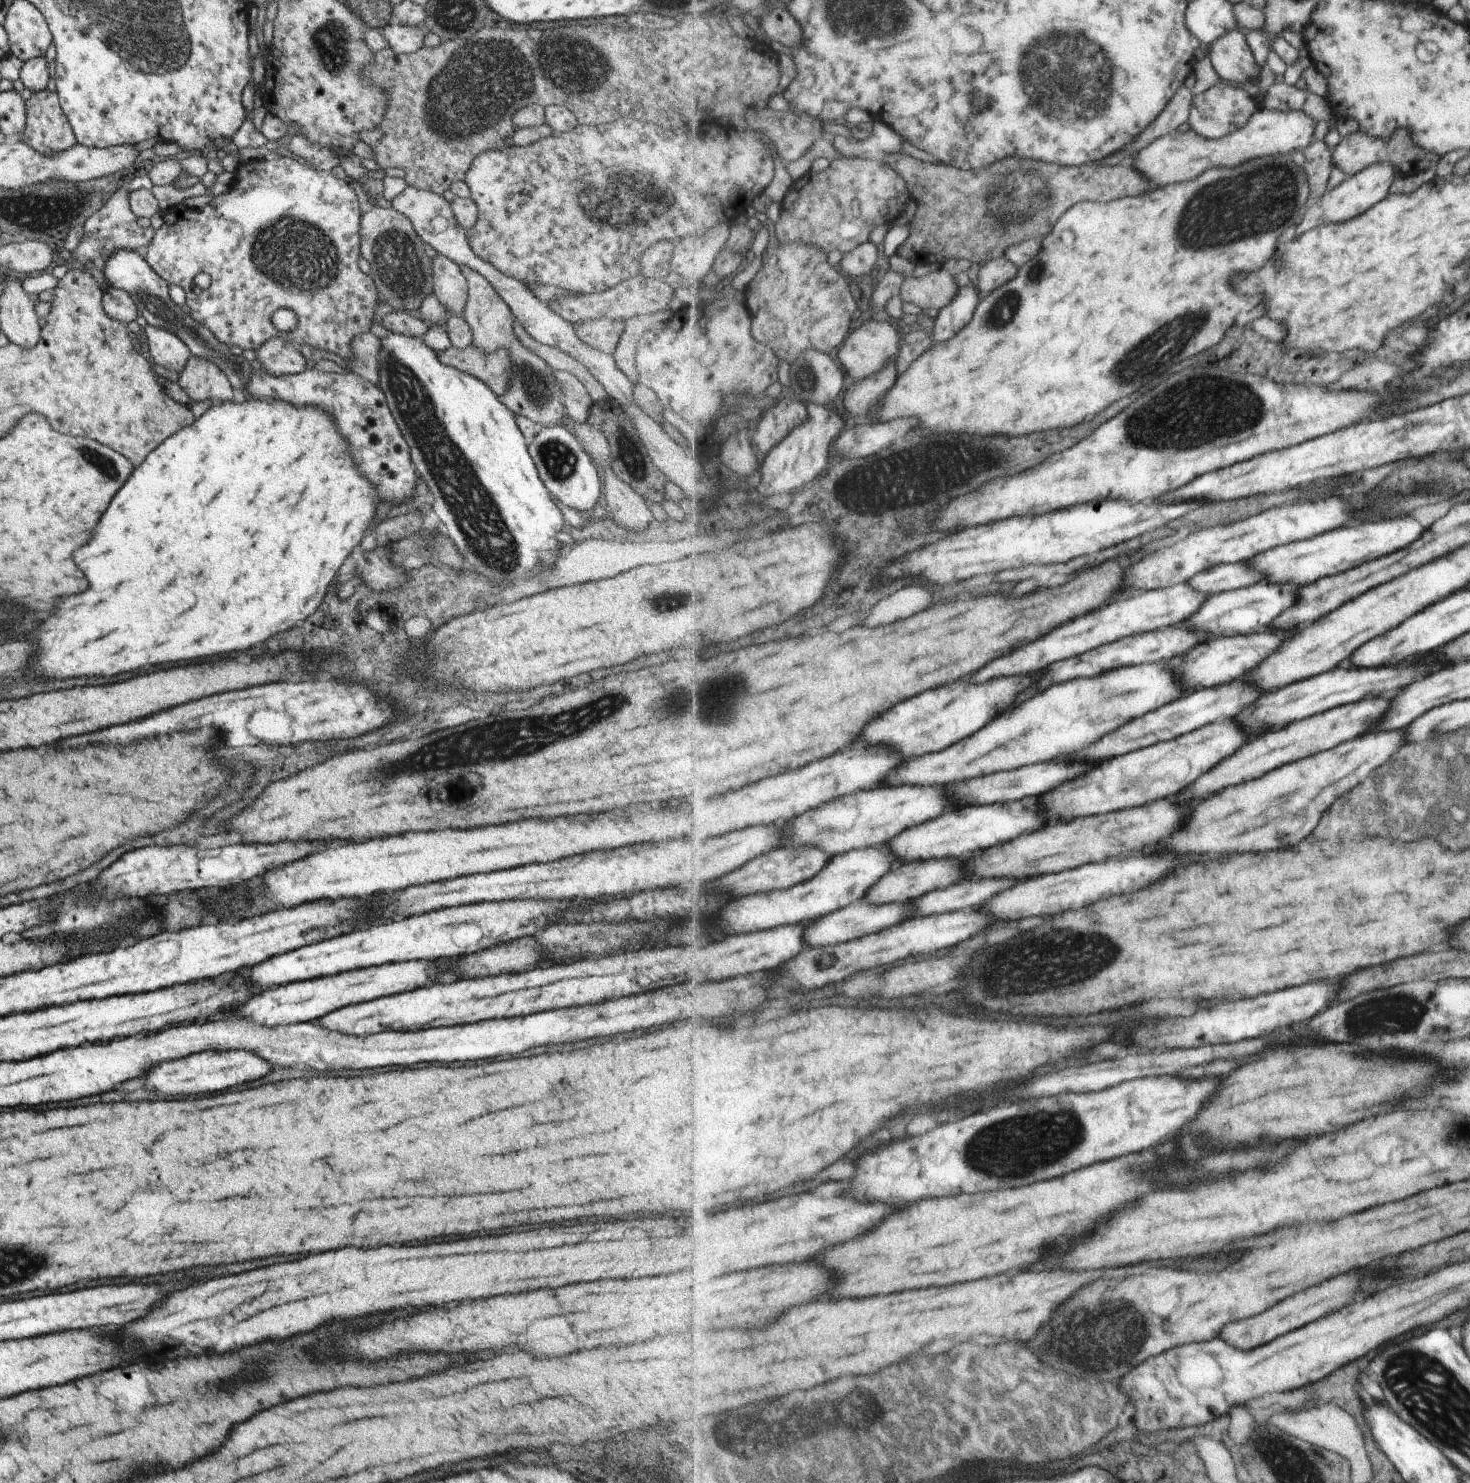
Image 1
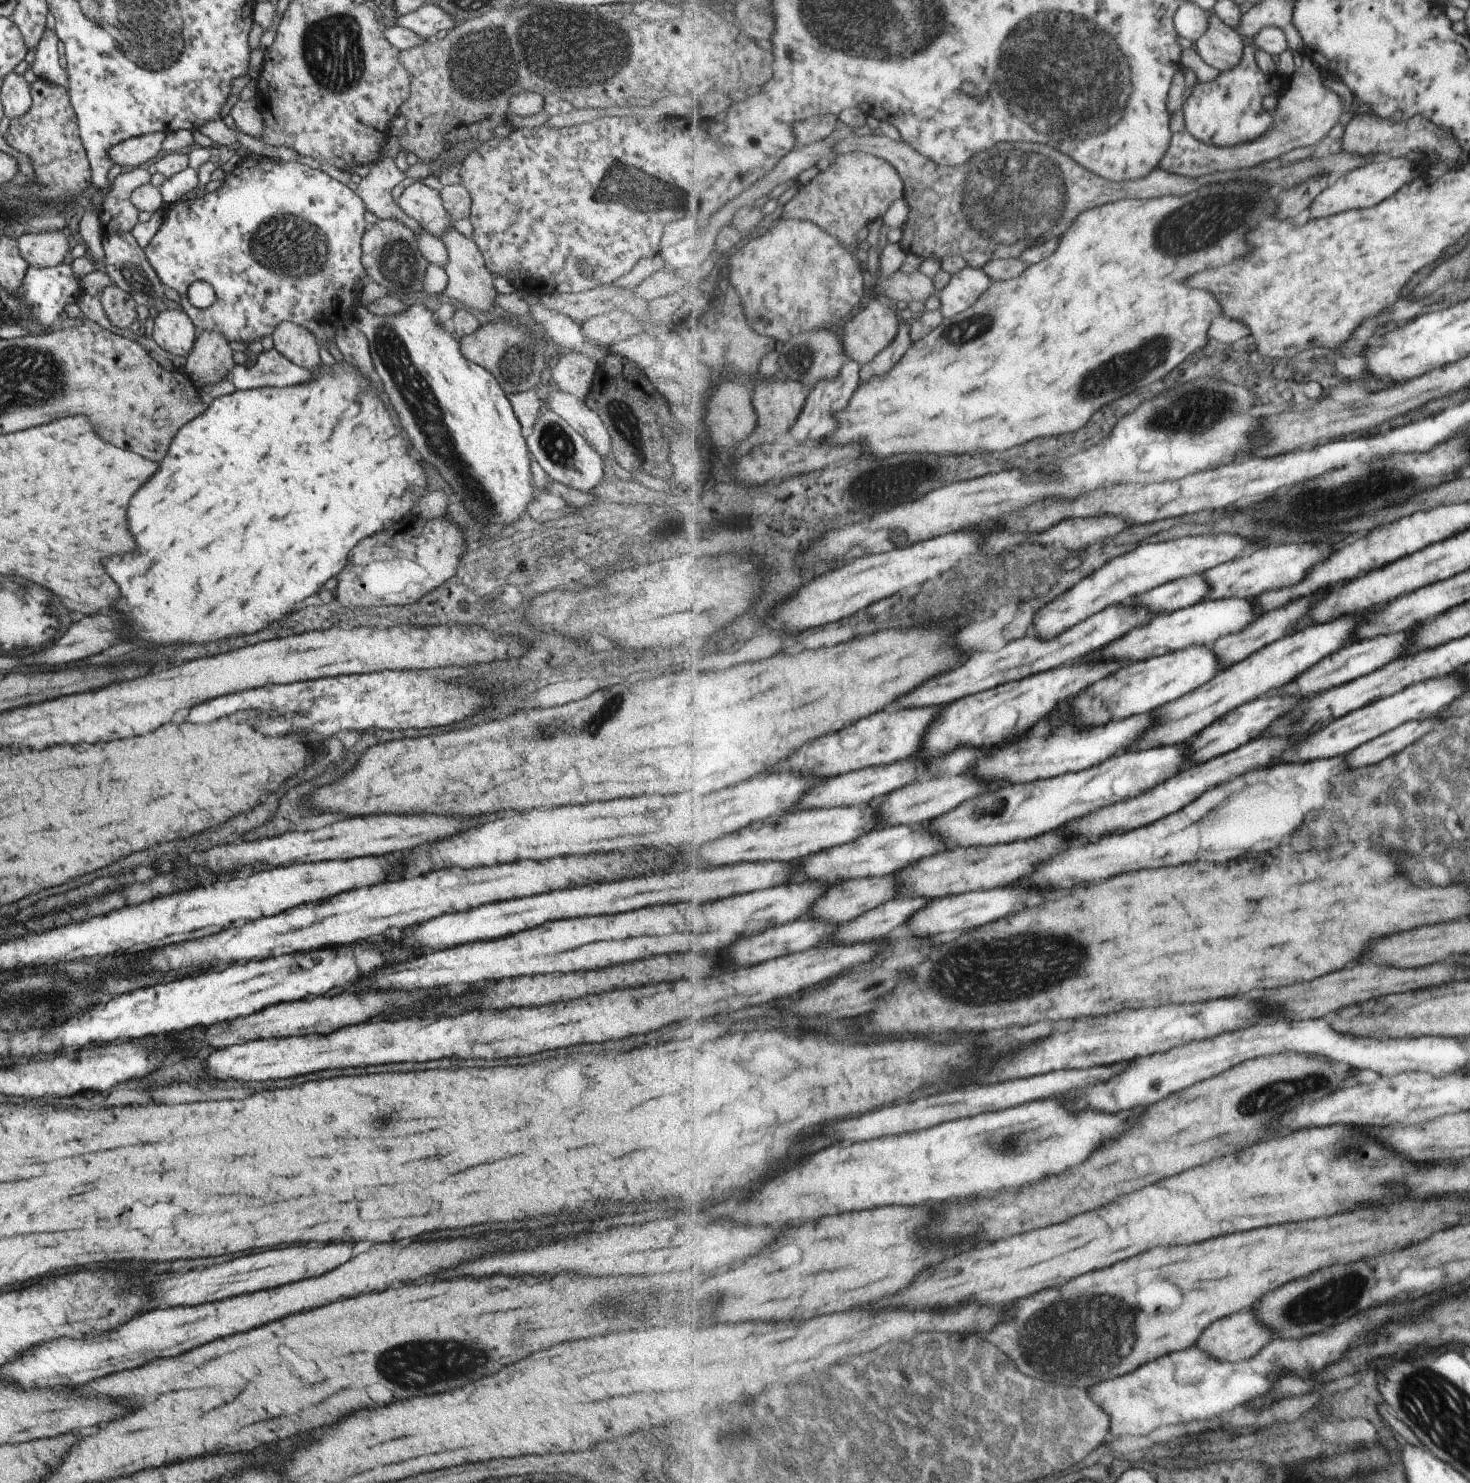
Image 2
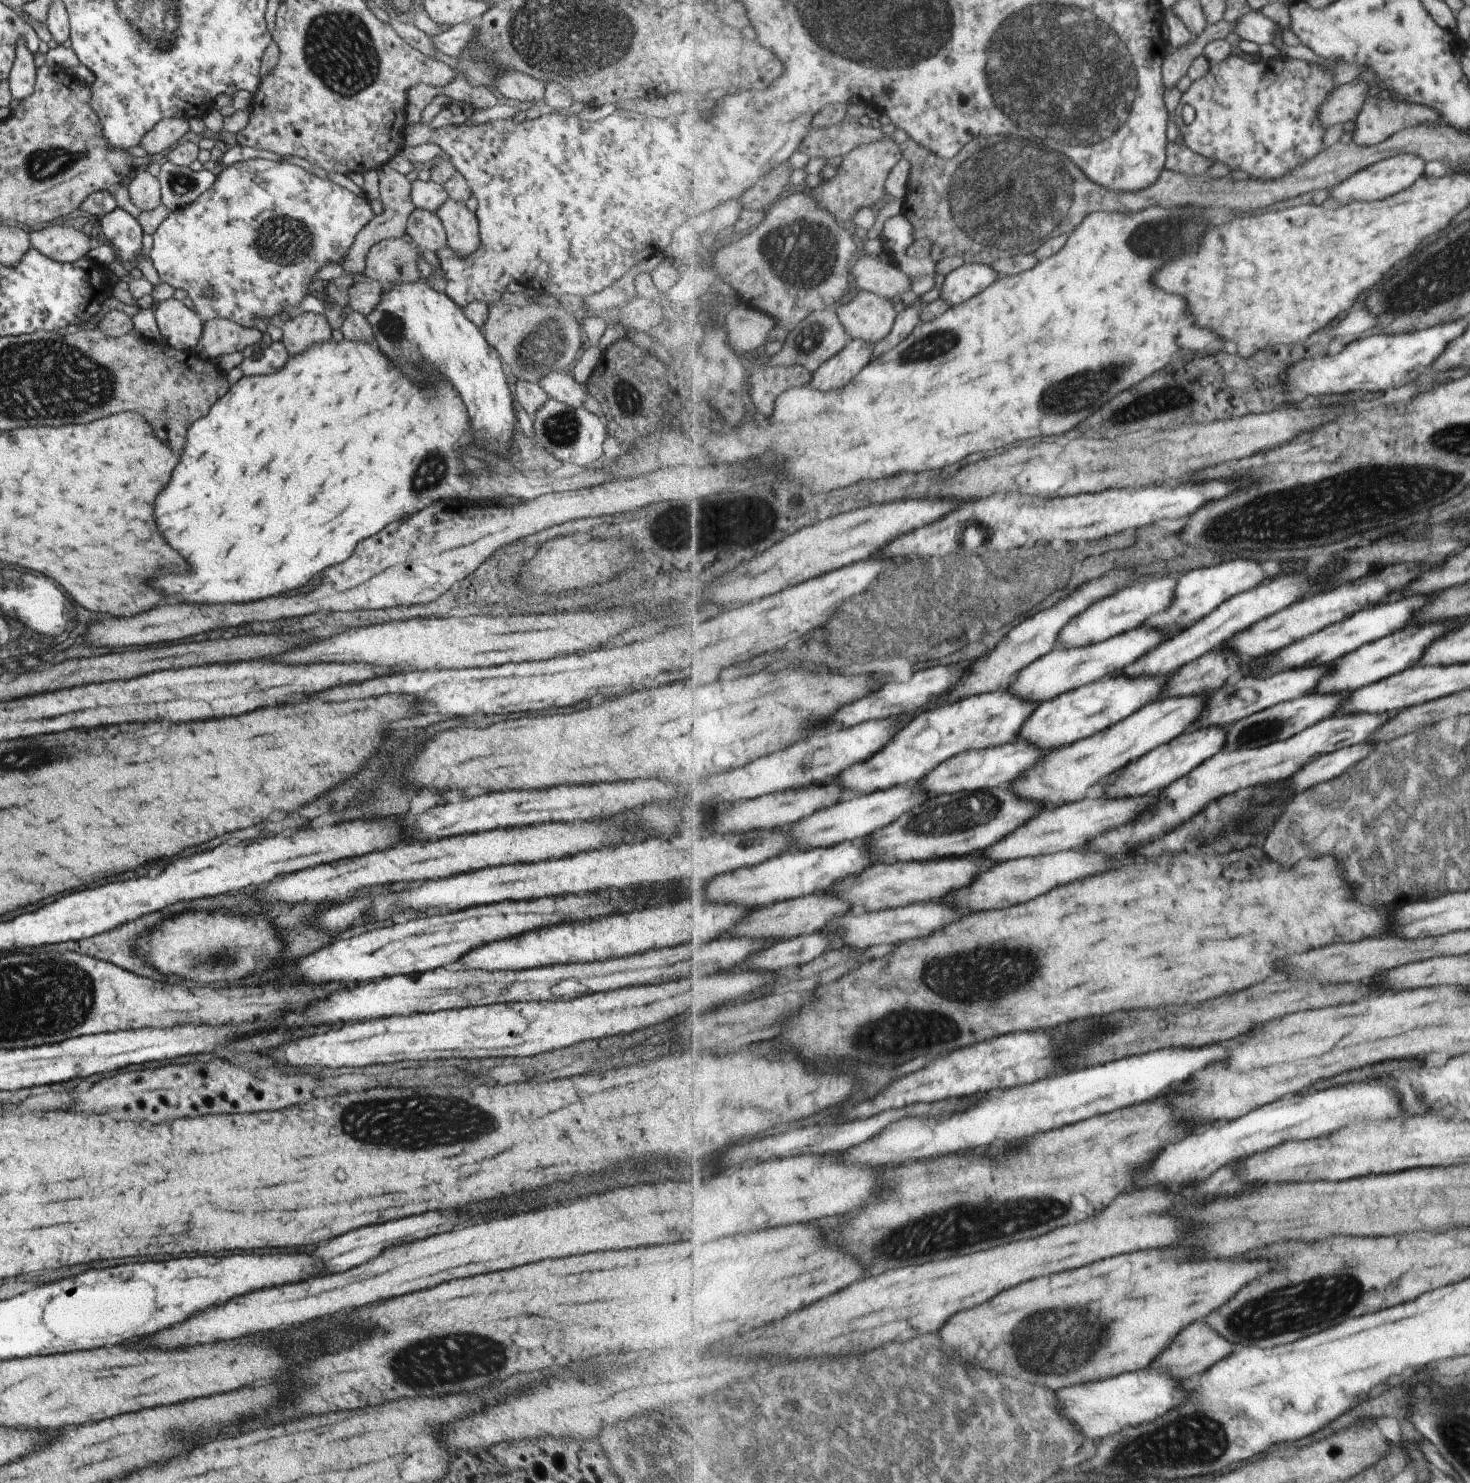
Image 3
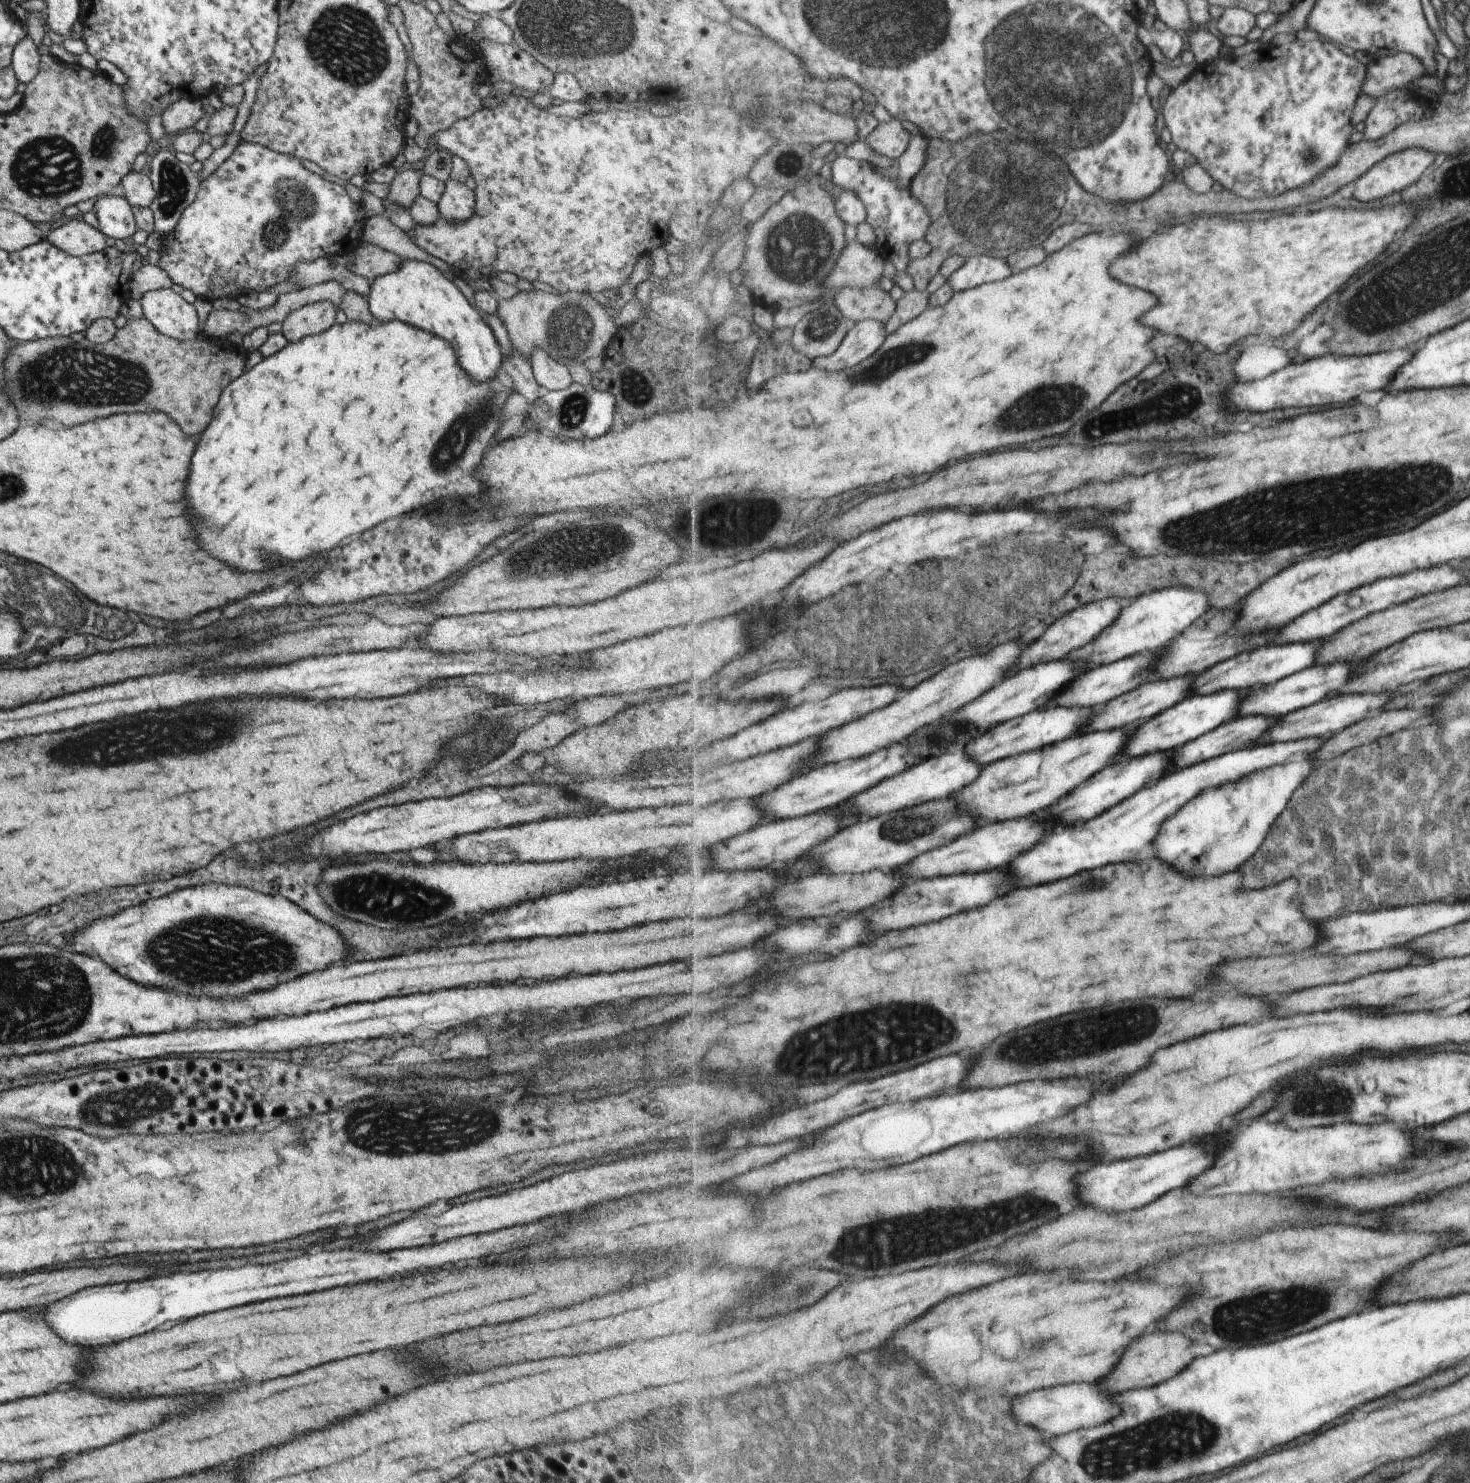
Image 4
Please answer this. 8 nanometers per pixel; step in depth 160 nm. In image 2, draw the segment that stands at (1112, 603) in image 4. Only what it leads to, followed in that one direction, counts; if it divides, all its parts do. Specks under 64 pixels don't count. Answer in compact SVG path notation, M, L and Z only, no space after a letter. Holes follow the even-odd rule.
M1191 575L1168 582L1152 591L1137 595L1129 604L1143 605L1153 615L1172 613L1204 600L1210 585L1201 575Z

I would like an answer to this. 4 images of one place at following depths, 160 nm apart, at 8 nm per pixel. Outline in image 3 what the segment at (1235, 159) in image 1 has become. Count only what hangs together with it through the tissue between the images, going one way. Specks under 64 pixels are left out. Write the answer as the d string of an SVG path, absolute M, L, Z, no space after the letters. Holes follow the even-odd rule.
M1363 76L1337 87L1324 107L1320 108L1320 119L1324 128L1354 120L1363 106L1363 96L1370 85L1371 80ZM1184 142L1169 143L1166 168L1188 175L1208 174L1215 160L1191 150Z

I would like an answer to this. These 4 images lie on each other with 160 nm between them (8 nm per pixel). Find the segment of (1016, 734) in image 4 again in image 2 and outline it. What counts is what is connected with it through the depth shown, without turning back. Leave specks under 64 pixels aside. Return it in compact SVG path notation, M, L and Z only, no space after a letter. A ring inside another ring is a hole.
M1193 645L1146 661L1131 662L1074 695L1075 703L1070 712L1070 720L1075 722L1072 727L1100 727L1113 721L1153 712L1154 709L1205 686L1219 674L1220 669L1219 658L1210 645Z

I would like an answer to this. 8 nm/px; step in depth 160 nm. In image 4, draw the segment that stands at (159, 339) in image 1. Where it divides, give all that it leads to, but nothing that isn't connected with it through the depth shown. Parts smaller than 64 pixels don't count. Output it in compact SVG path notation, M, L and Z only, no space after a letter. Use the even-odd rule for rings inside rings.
M158 288L141 295L142 316L162 335L189 340L201 333L196 310L172 289Z

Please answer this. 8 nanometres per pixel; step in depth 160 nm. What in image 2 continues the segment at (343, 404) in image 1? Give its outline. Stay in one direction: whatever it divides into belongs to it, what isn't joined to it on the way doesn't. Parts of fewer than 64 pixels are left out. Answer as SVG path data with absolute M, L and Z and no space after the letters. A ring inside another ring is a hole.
M275 348L263 350L247 363L235 362L231 370L231 384L235 390L265 388L287 388L313 378L311 371L296 366L281 356Z

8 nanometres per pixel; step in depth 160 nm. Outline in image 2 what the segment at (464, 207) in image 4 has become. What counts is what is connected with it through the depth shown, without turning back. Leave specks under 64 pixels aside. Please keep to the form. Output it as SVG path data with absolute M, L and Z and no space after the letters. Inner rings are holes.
M449 227L447 232L443 234L441 241L446 247L447 254L447 264L444 268L447 285L442 295L449 300L460 302L465 308L469 308L473 312L477 311L483 320L483 315L491 312L497 296L493 288L494 279L491 277L491 272L487 269L479 250L473 244L472 238L465 238L455 228Z

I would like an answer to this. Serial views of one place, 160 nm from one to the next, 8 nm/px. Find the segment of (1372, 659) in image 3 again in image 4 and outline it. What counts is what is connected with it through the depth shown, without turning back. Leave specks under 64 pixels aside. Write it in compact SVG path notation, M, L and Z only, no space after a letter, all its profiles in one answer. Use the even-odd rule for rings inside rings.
M1331 664L1331 666L1321 666L1321 668L1302 669L1287 678L1278 680L1270 685L1262 687L1253 687L1248 694L1248 699L1240 704L1239 717L1250 716L1273 716L1289 714L1290 712L1311 706L1312 704L1321 702L1331 694L1335 694L1333 690L1341 688L1343 684L1349 682L1353 674L1353 666L1349 664Z

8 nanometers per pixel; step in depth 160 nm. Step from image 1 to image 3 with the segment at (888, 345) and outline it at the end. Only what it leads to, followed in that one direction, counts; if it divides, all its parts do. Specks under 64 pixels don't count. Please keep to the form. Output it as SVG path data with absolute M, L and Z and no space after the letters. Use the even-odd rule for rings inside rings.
M861 290L836 309L850 338L863 339L873 345L892 331L898 315L887 297Z

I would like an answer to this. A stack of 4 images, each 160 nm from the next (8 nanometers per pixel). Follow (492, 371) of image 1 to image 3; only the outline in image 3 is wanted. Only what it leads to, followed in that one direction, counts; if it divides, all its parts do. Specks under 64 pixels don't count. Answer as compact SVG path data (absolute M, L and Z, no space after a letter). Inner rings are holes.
M502 301L488 306L488 317L481 328L485 342L497 351L502 369L513 380L537 382L549 371L570 371L574 356L585 336L579 321L563 314L561 306L554 308L528 303L524 306L504 304Z

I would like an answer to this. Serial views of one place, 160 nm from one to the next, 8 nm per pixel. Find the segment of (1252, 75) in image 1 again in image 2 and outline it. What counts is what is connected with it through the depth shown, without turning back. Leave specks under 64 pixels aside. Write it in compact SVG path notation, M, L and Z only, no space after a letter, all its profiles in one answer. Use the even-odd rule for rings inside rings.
M1213 13L1209 18L1207 34L1195 43L1195 50L1207 64L1223 73L1241 64L1246 48L1243 40L1235 28Z

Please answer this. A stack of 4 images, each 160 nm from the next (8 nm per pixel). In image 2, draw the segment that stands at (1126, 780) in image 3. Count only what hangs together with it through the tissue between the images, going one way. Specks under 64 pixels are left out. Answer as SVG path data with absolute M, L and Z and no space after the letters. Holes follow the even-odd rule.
M1271 694L1257 698L1254 701L1241 705L1239 708L1228 712L1223 718L1213 723L1211 727L1207 727L1202 733L1196 735L1192 740L1188 741L1191 745L1193 762L1209 762L1209 760L1216 759L1221 755L1233 752L1250 741L1261 736L1263 731L1271 724L1275 723L1285 713L1292 711L1292 708L1299 703L1302 703L1307 697L1303 699L1287 696L1283 698L1280 696L1271 696Z

